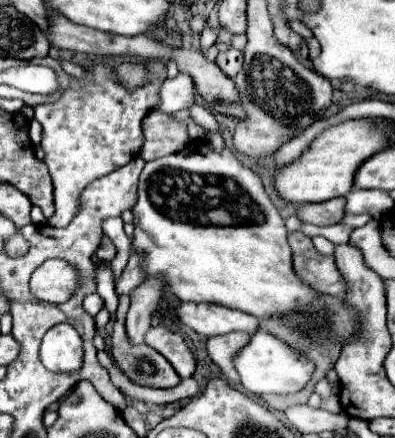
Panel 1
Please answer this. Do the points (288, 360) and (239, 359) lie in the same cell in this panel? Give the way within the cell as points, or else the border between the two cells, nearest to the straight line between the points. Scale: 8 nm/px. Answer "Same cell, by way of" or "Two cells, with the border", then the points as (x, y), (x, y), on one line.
Same cell, by way of (264, 369)

